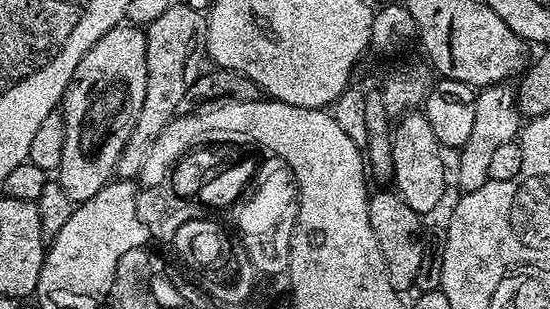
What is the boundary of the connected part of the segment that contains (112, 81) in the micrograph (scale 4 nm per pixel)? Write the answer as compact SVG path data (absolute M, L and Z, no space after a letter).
M136 23L116 25L89 48L87 55L83 55L79 67L75 67L75 75L71 83L61 97L59 111L65 123L65 138L63 139L63 159L55 171L55 177L74 203L91 199L91 195L95 195L104 185L109 184L119 163L119 155L123 155L123 147L127 147L127 139L131 139L131 131L135 131L135 123L139 119L139 111L143 111L146 95L145 29Z

